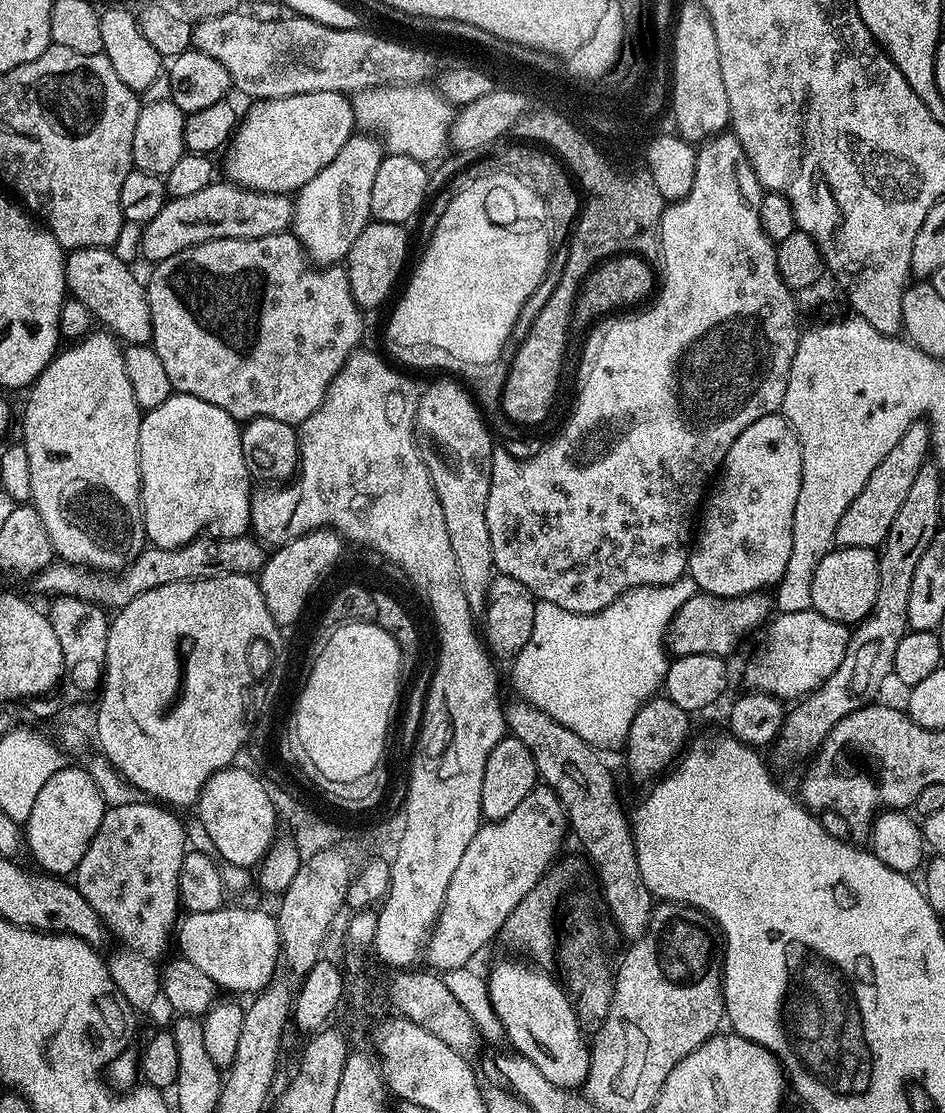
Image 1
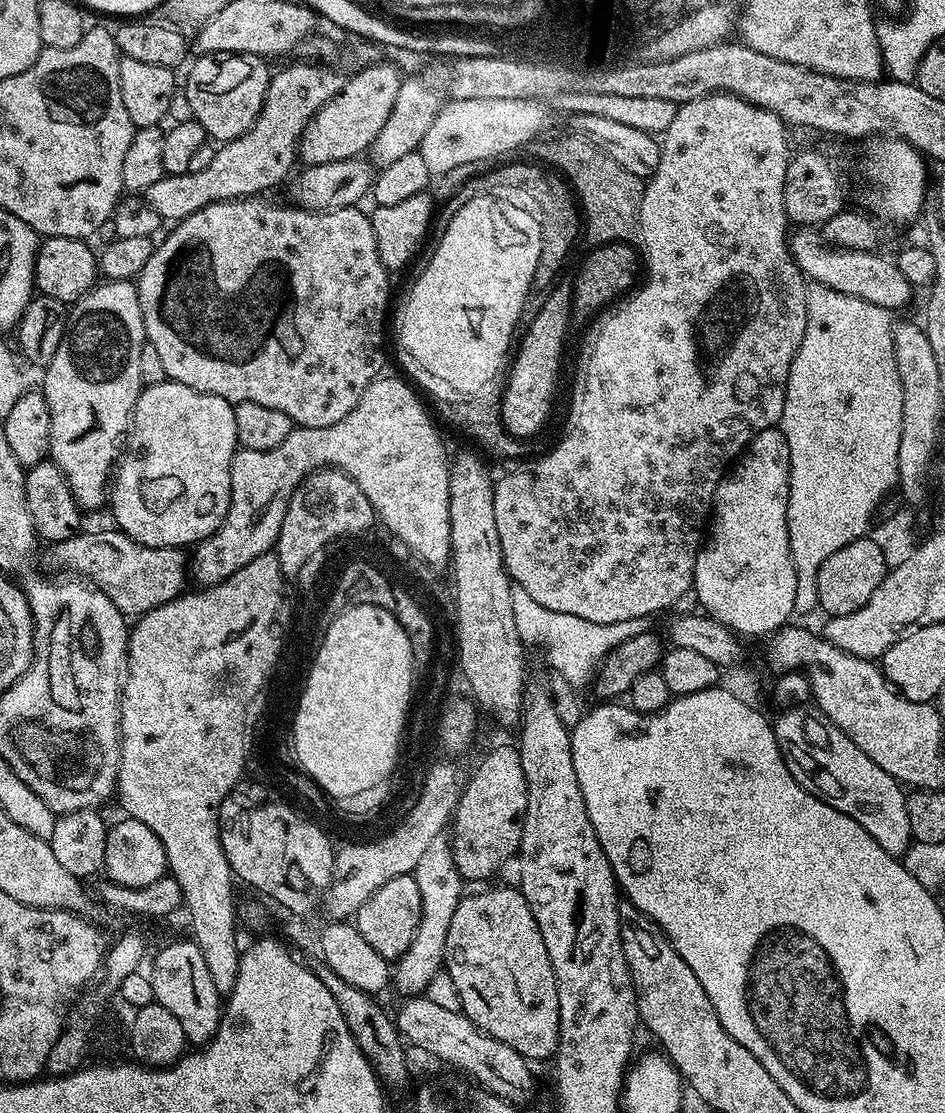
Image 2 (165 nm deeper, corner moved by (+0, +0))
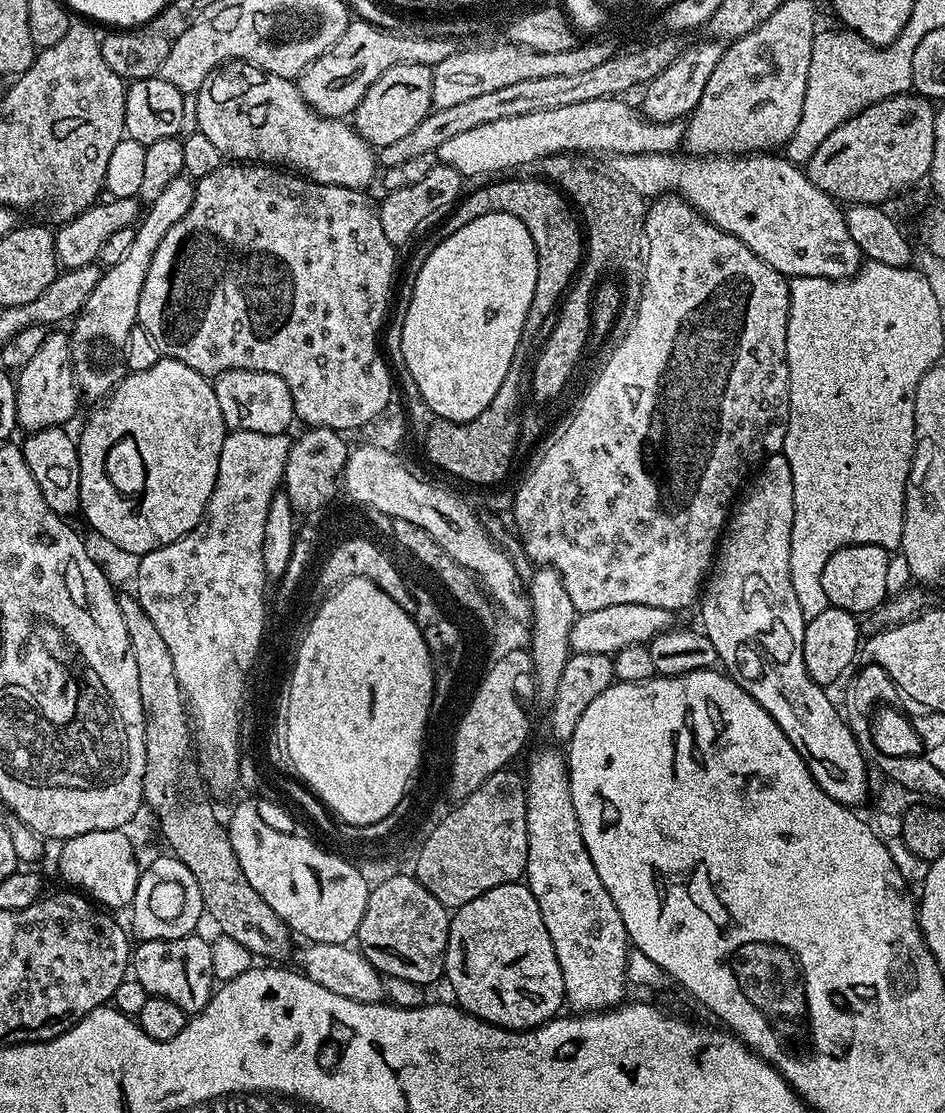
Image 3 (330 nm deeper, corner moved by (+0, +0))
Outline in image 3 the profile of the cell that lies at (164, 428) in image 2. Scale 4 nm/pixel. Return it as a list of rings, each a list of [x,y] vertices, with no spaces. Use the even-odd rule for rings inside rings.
[[[161,358],[150,370],[128,372],[124,379],[108,393],[106,399],[92,412],[92,417],[78,432],[80,449],[80,512],[88,519],[88,524],[104,540],[109,540],[116,548],[124,552],[133,552],[136,558],[146,555],[150,550],[158,550],[163,544],[174,542],[185,536],[204,517],[206,506],[210,502],[210,494],[214,490],[214,482],[218,478],[218,454],[222,454],[222,442],[226,435],[222,410],[218,410],[218,398],[213,381],[198,370],[190,370],[177,360]]]

